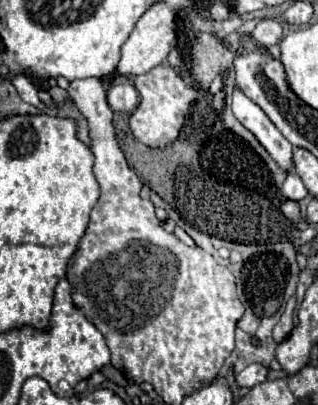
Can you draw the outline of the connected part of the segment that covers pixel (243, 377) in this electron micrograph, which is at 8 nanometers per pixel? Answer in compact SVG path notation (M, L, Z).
M250 364L250 366L246 366L246 368L236 376L236 386L238 386L238 388L254 388L256 384L260 384L260 382L266 380L266 374L268 374L268 368L266 368L266 366Z

